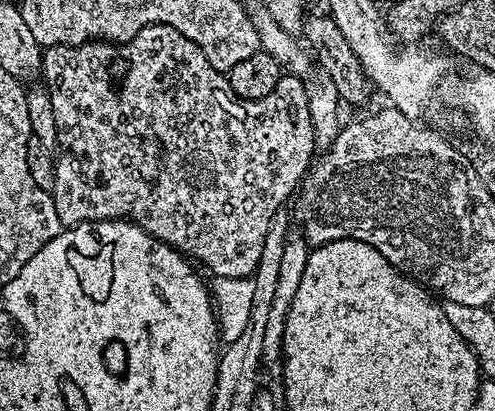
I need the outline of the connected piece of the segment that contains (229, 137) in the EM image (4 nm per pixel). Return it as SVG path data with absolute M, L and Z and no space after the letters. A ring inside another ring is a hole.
M148 26L129 42L90 40L82 46L50 46L43 54L44 78L55 112L55 126L58 128L51 193L62 227L77 226L81 222L128 220L194 263L202 262L213 278L253 277L259 256L263 256L263 240L267 240L271 220L276 214L282 213L284 206L281 205L288 200L292 190L294 193L300 187L315 158L307 86L301 83L304 81L300 77L283 76L267 96L259 100L243 100L231 92L228 77L222 71L211 68L211 60L207 60L207 56L203 56L201 49L187 40L183 32L170 26Z

